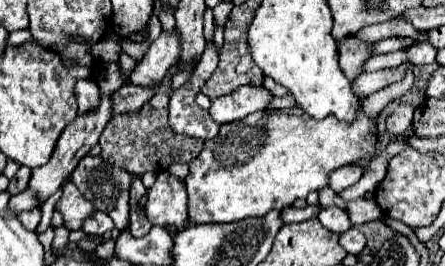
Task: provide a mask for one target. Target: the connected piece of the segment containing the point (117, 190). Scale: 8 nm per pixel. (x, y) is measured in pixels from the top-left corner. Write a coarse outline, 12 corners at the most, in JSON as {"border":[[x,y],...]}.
{"border":[[85,155],[71,181],[119,231],[129,227],[131,173]]}

